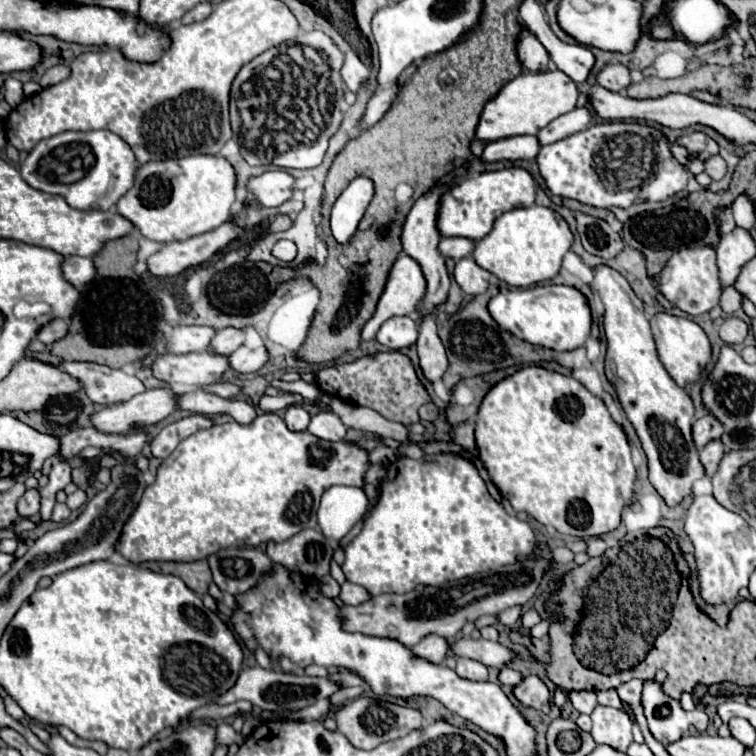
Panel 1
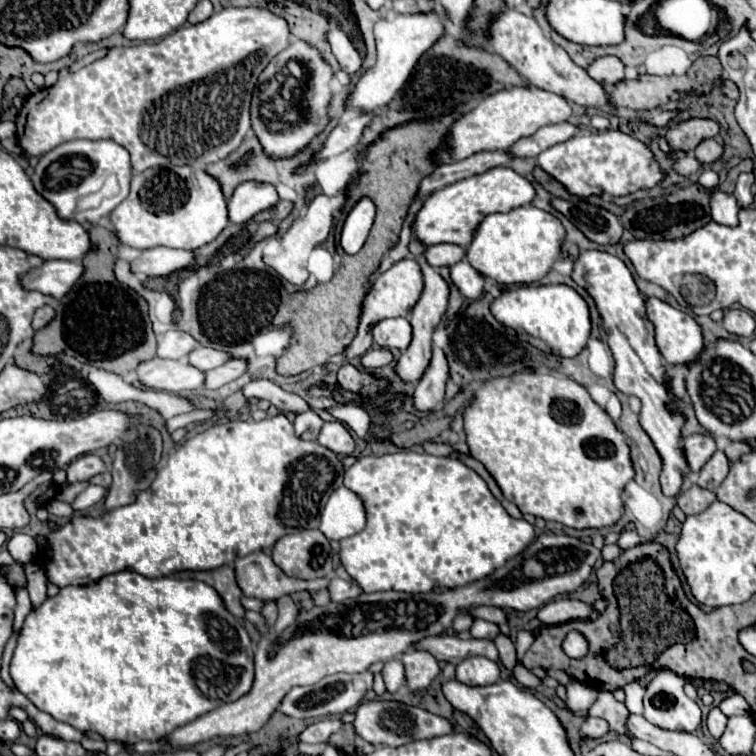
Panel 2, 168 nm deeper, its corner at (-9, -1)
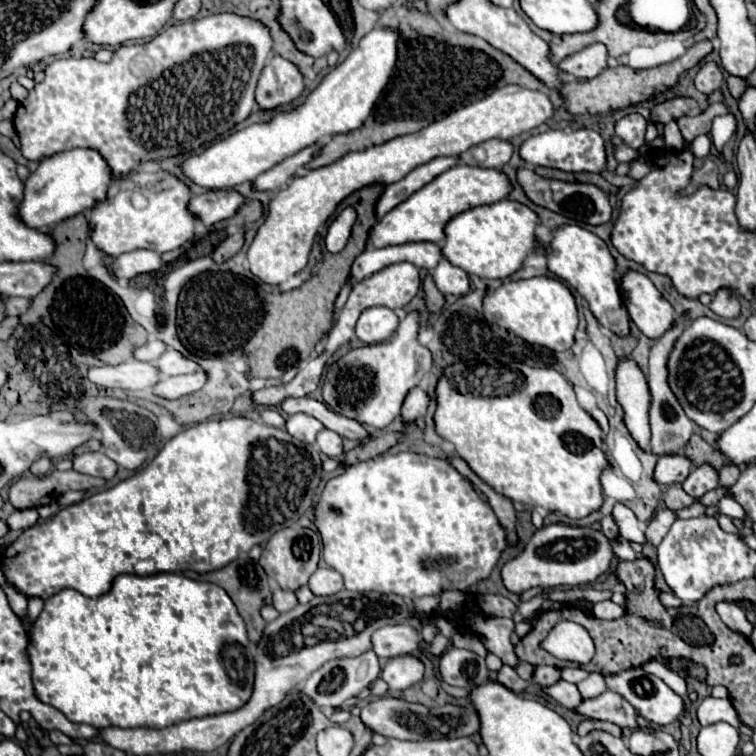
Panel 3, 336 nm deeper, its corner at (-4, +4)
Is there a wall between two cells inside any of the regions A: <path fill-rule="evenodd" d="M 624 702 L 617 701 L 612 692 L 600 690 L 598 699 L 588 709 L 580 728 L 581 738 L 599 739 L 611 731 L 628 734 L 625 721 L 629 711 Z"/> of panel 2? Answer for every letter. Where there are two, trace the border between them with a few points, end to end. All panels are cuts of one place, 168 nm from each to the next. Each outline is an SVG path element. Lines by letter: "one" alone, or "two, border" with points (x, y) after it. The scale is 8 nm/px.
A: two, border (588, 716), (604, 718), (611, 730)

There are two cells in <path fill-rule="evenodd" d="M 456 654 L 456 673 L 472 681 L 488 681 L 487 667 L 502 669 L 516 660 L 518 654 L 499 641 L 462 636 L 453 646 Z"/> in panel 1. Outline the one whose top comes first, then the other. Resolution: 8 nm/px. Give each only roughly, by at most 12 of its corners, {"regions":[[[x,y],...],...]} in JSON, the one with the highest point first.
{"regions":[[[462,636],[456,656],[502,669],[518,654],[499,641]],[[456,656],[456,673],[472,681],[488,681],[484,664]]]}

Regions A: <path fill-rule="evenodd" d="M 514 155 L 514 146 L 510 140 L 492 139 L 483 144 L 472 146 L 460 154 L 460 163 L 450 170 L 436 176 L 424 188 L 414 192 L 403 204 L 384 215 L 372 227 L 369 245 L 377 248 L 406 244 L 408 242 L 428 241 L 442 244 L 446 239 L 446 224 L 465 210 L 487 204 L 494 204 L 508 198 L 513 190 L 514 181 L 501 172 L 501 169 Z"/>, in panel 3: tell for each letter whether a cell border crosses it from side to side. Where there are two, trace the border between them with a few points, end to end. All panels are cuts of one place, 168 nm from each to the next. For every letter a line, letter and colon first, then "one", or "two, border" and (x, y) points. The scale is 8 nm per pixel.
A: two, border (460, 163), (480, 167), (500, 169)

